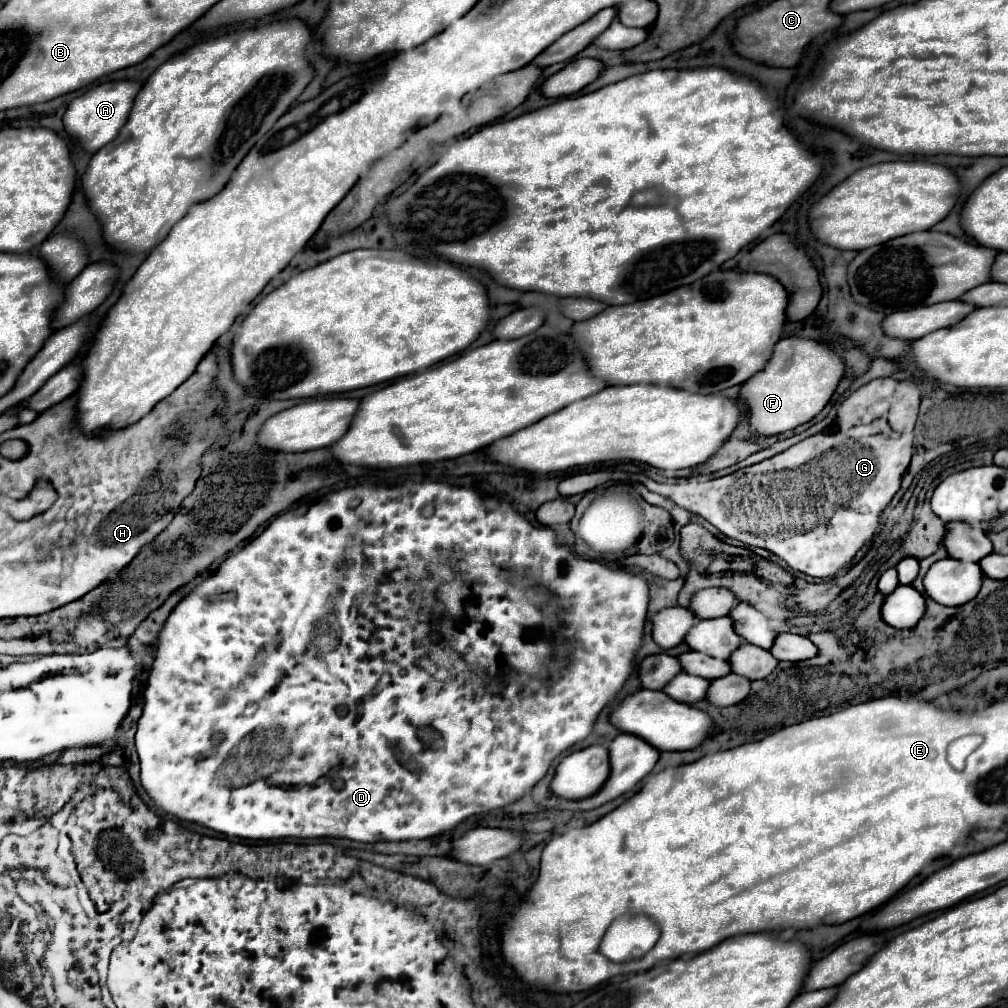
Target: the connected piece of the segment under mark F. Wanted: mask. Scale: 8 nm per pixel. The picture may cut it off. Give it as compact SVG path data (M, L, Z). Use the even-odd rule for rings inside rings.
M798 337L780 339L772 349L766 367L754 373L740 387L740 399L750 409L750 431L754 435L770 437L796 429L802 423L808 423L830 401L842 377L844 377L844 363L828 347L812 339L798 339Z

